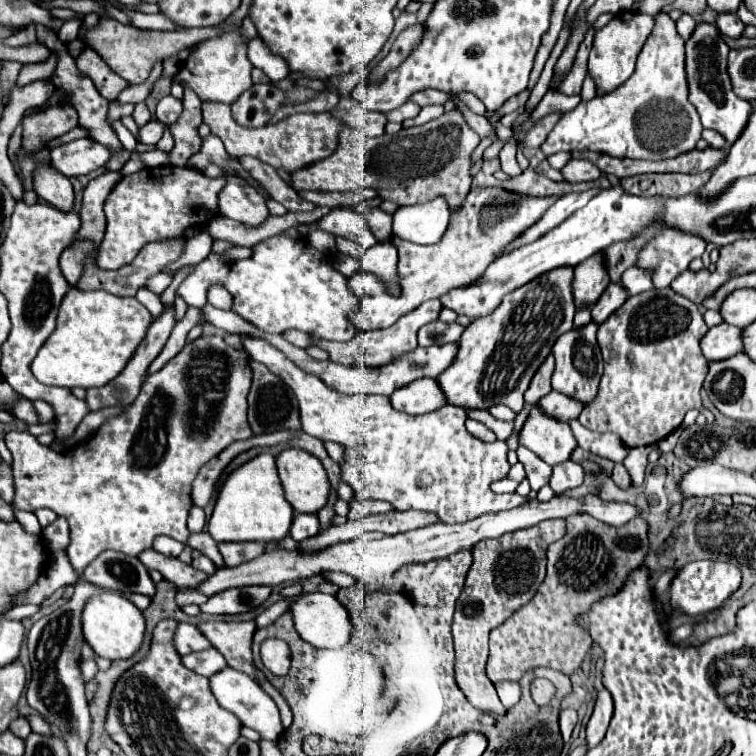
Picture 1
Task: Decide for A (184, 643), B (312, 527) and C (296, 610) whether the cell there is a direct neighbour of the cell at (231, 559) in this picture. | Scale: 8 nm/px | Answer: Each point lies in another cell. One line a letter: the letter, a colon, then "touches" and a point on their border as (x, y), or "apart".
A: apart
B: apart
C: apart

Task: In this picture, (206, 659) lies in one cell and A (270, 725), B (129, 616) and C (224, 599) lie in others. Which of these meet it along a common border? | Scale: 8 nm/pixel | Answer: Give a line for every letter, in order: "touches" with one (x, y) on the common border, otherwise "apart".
A: touches (218, 671)
B: apart
C: apart

